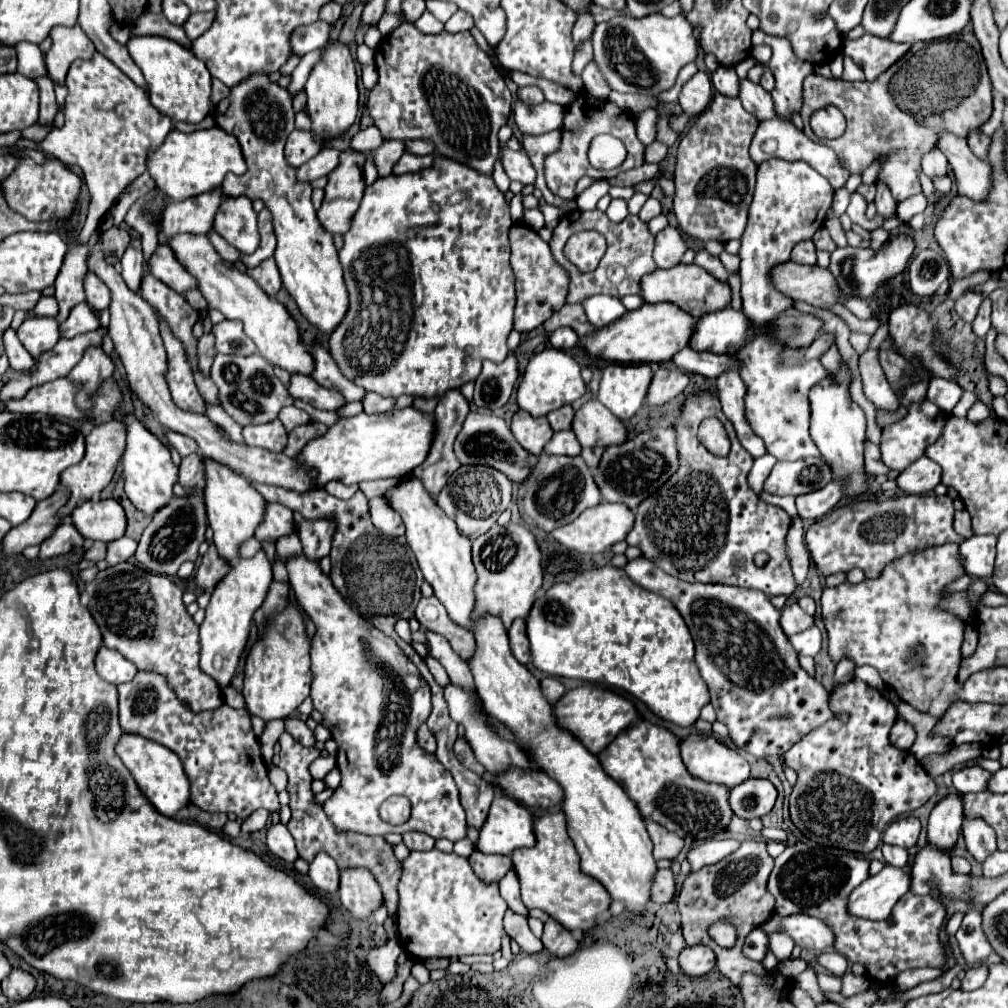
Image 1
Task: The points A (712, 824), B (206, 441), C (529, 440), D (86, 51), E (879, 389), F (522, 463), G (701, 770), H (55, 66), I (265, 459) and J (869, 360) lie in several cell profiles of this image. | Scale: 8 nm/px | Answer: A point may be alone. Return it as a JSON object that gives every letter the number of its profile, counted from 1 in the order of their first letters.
{"A":1,"B":2,"C":3,"D":4,"E":5,"F":6,"G":7,"H":4,"I":2,"J":5}

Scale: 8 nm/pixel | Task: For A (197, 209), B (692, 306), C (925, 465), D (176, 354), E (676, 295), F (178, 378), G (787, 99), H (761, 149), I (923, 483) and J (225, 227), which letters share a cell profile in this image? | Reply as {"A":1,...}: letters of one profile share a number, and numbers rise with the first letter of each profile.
{"A":1,"B":2,"C":3,"D":4,"E":2,"F":4,"G":5,"H":6,"I":3,"J":7}

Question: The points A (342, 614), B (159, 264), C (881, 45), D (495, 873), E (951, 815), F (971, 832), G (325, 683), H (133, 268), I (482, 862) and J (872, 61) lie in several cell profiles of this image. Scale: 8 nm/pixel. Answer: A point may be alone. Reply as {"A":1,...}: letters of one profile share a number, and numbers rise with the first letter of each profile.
{"A":1,"B":2,"C":3,"D":4,"E":5,"F":6,"G":1,"H":7,"I":4,"J":3}

